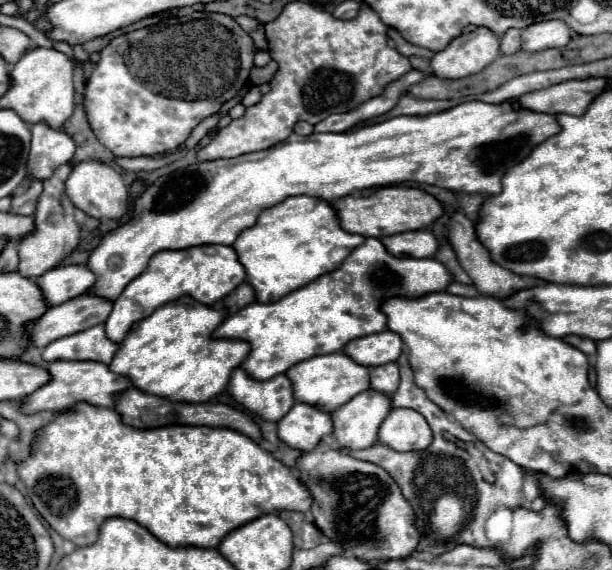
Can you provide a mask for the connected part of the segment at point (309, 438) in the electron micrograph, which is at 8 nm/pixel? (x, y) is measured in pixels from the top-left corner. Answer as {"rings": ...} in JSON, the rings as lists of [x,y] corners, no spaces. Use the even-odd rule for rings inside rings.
{"rings":[[[294,403],[276,425],[280,441],[298,451],[312,451],[324,435],[332,433],[332,419],[328,413],[300,403]]]}

